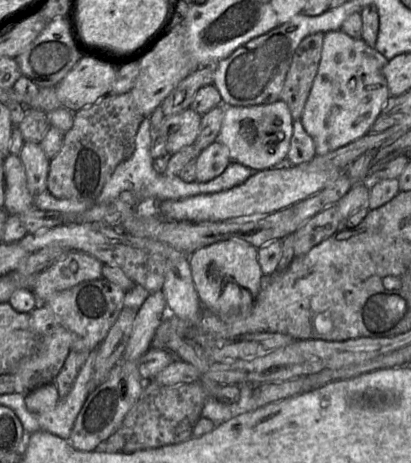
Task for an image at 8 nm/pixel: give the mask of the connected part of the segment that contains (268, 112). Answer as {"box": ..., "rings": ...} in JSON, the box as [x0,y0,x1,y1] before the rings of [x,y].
{"box":[218,99,293,171],"rings":[[[281,99],[267,105],[225,106],[218,141],[229,149],[231,161],[254,171],[270,169],[287,161],[293,122],[288,105]]]}

